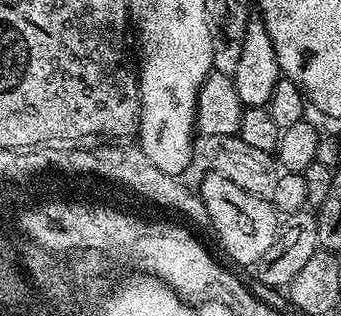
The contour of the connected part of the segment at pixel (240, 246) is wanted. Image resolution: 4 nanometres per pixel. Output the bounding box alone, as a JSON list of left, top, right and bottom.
[197,171,280,265]

